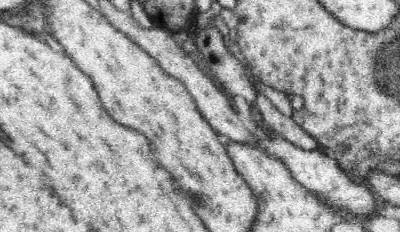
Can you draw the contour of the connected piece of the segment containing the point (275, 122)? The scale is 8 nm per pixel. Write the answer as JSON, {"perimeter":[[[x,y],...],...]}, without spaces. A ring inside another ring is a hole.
{"perimeter":[[[256,91],[255,106],[275,134],[281,135],[285,140],[301,149],[315,149],[315,143],[311,143],[311,135],[303,135],[303,131],[299,131],[299,127],[295,127],[295,123],[291,123],[291,117],[285,117],[272,105],[271,100],[259,91]]]}

